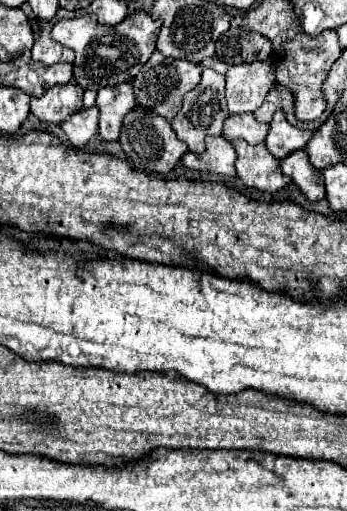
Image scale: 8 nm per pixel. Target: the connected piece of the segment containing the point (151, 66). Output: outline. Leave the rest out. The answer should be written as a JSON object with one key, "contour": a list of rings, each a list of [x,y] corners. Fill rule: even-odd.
{"contour":[[[154,51],[150,61],[144,65],[144,69],[140,69],[140,73],[132,81],[136,103],[140,107],[152,109],[154,113],[172,121],[176,117],[176,113],[180,111],[184,93],[192,91],[192,87],[196,87],[200,83],[200,77],[202,77],[202,67],[198,63],[190,63],[190,61],[182,61],[182,59],[166,59],[160,51]]]}

